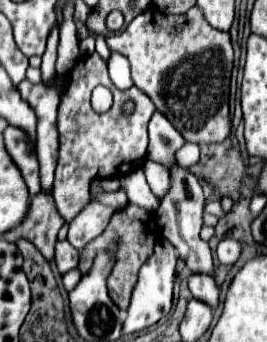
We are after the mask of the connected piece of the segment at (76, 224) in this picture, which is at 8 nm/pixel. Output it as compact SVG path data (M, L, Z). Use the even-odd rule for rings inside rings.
M90 201L78 213L78 217L68 223L68 227L70 227L68 229L68 243L74 245L78 251L82 251L86 247L86 243L90 243L94 237L98 237L106 229L112 215L114 215L112 207Z

